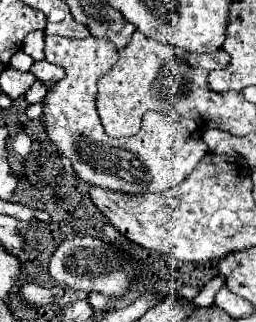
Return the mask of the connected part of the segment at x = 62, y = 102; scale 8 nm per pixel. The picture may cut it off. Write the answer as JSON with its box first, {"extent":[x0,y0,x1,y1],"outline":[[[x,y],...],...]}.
{"extent":[43,36,207,194],"outline":[[[45,36],[45,60],[51,64],[63,66],[67,70],[67,76],[59,80],[45,96],[45,110],[43,110],[43,122],[49,132],[49,138],[53,144],[71,160],[73,170],[89,184],[99,186],[103,190],[119,190],[123,194],[145,194],[145,192],[161,192],[169,190],[169,186],[177,186],[183,182],[195,166],[199,166],[201,158],[205,158],[207,144],[201,138],[201,128],[193,122],[187,120],[175,112],[163,114],[163,112],[147,112],[143,114],[143,126],[137,136],[131,138],[111,138],[103,130],[101,118],[97,114],[97,84],[99,78],[111,66],[115,66],[115,60],[119,58],[117,48],[113,42],[101,40],[101,38],[85,38],[85,40],[71,40],[71,38],[59,38],[59,36]]]}

